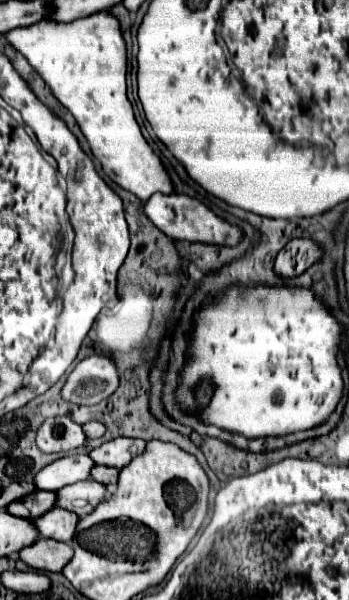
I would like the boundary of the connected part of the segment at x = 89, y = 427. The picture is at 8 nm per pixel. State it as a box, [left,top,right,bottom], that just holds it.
[82,422,106,440]

